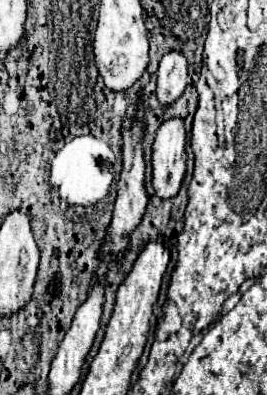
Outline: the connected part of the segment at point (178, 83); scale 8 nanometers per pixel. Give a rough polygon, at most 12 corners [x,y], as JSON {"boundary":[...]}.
{"boundary":[[179,49],[163,55],[157,97],[171,105],[187,87],[187,59]]}

